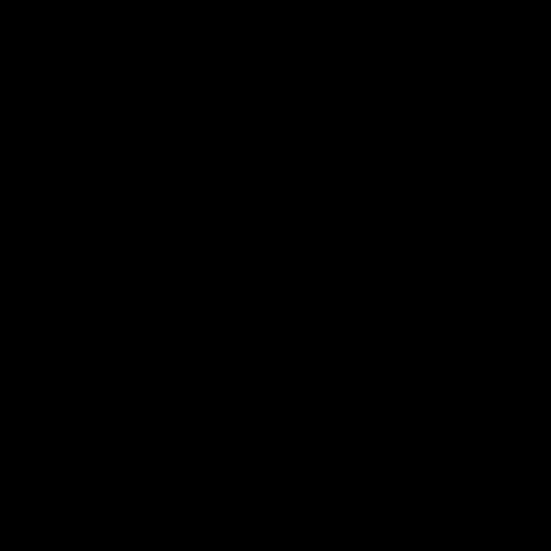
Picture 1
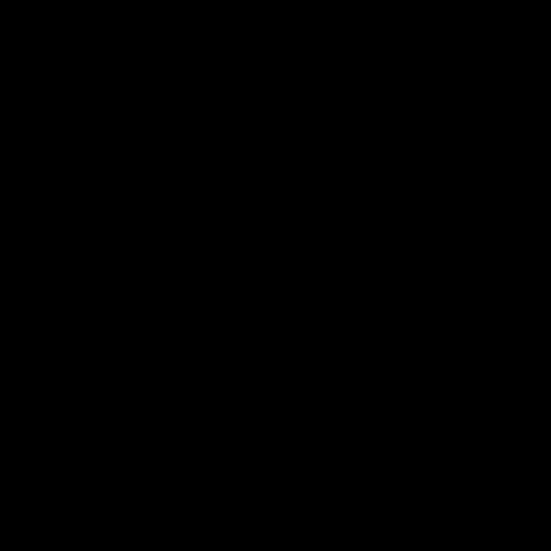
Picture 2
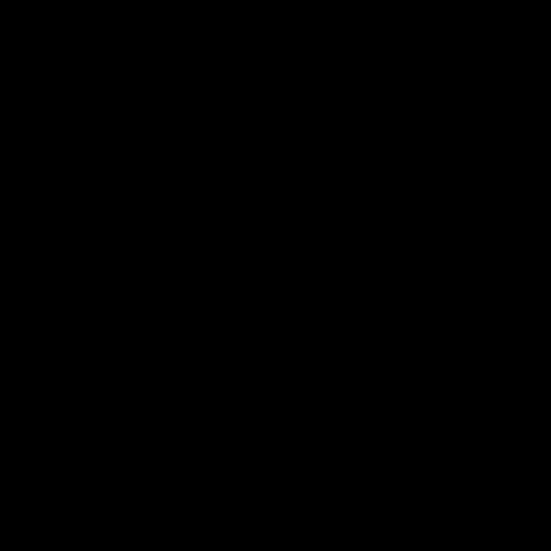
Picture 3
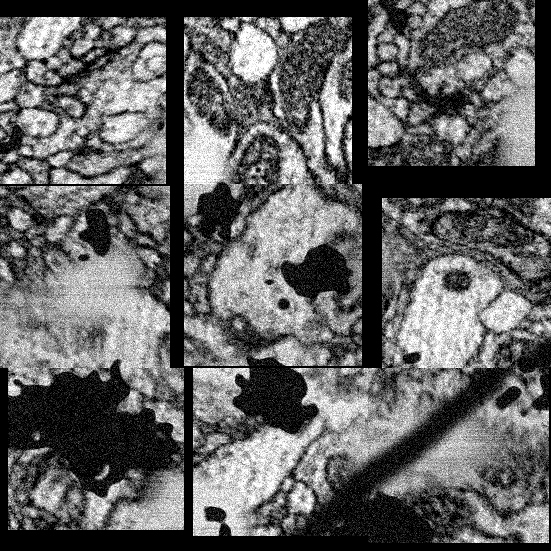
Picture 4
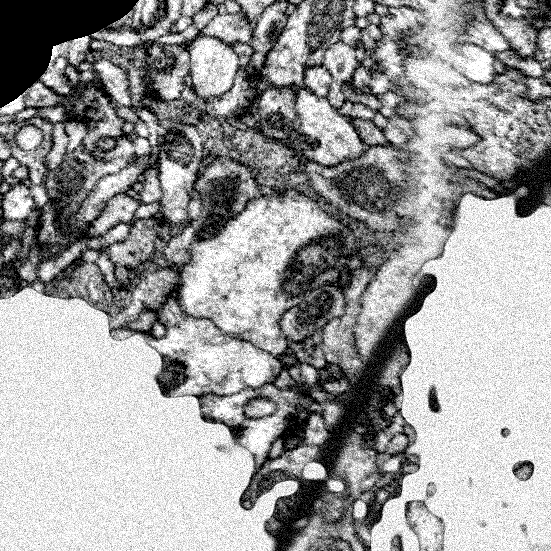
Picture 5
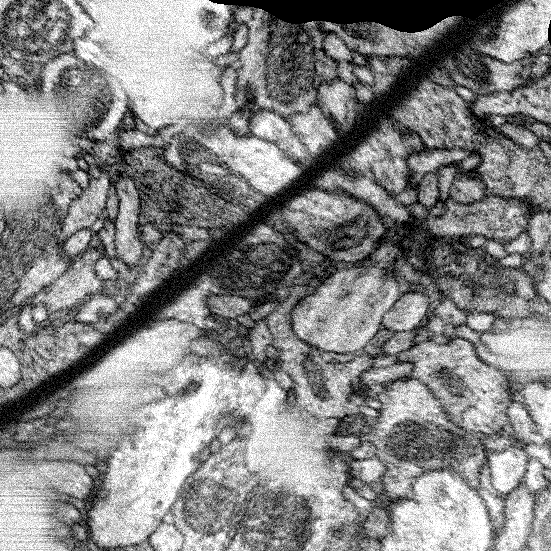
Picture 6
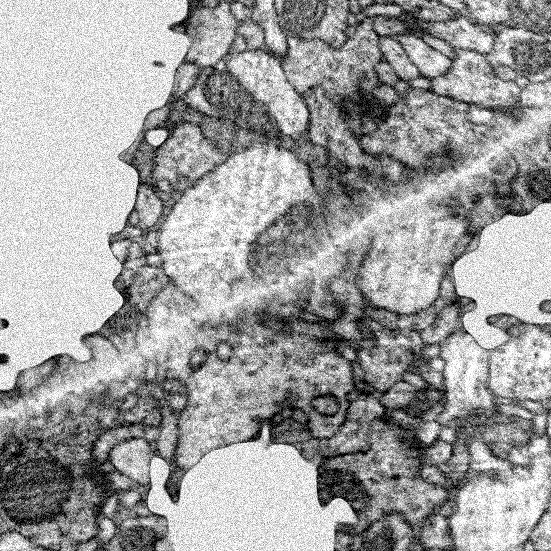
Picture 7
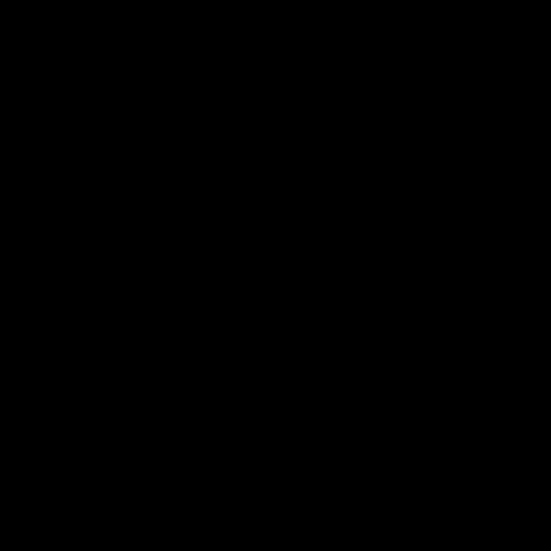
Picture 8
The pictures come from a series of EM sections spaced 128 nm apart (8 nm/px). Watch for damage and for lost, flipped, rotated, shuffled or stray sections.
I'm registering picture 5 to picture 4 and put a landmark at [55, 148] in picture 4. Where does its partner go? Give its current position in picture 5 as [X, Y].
[53, 162]

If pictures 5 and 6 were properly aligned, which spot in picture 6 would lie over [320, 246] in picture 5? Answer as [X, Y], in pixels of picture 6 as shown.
[256, 257]

